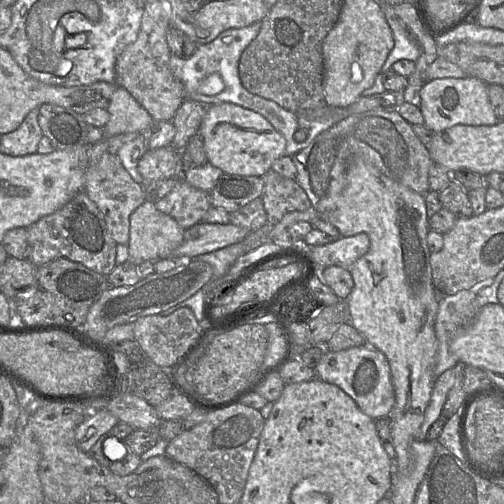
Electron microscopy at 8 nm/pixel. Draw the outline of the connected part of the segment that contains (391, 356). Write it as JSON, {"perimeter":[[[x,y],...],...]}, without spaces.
{"perimeter":[[[351,158],[345,186],[333,210],[318,213],[311,206],[302,212],[288,213],[277,224],[266,223],[240,242],[192,259],[208,263],[213,277],[221,278],[238,257],[271,242],[274,236],[297,222],[311,223],[317,218],[335,226],[342,237],[365,233],[370,239],[367,253],[347,268],[354,281],[354,287],[345,300],[348,321],[363,335],[367,344],[385,355],[389,363],[395,398],[387,416],[395,452],[393,467],[400,473],[408,473],[413,465],[410,445],[416,440],[436,381],[434,368],[438,351],[434,325],[439,300],[433,285],[431,252],[427,245],[430,228],[425,195],[393,181],[369,161]]]}

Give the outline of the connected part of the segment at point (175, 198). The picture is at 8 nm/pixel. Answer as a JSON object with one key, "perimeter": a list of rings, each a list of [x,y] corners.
{"perimeter":[[[177,180],[171,192],[154,204],[184,230],[200,223],[211,207],[210,194],[190,186],[185,180]]]}

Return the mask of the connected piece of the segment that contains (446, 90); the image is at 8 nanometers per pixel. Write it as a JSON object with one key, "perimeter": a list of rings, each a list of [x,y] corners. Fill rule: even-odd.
{"perimeter":[[[475,77],[443,78],[427,81],[420,91],[420,110],[424,126],[441,133],[456,125],[492,126],[498,118],[489,102],[485,82]]]}

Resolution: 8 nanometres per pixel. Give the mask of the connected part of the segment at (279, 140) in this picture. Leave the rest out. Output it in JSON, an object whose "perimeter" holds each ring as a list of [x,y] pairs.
{"perimeter":[[[220,103],[207,107],[199,126],[207,160],[225,174],[262,177],[273,162],[285,155],[286,140],[262,115],[233,103]]]}

